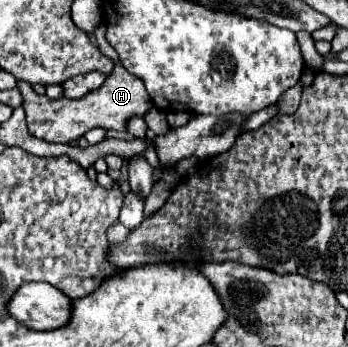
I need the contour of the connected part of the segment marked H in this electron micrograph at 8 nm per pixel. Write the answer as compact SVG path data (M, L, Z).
M100 27L94 35L96 35L96 41L98 41L98 49L114 61L114 69L106 77L106 81L100 85L100 89L90 91L88 95L84 95L80 99L60 97L60 99L52 101L46 95L34 93L34 89L28 83L18 83L18 89L22 91L22 97L24 97L24 111L26 111L28 131L34 137L44 139L48 143L64 143L64 133L88 133L90 129L96 129L96 127L124 131L124 125L130 117L134 117L134 115L144 117L144 113L148 113L148 109L152 107L152 101L148 97L148 91L144 89L144 83L138 77L132 77L122 67L122 63L120 63L118 55L114 53L112 45L108 45L108 41L104 37L104 27Z

